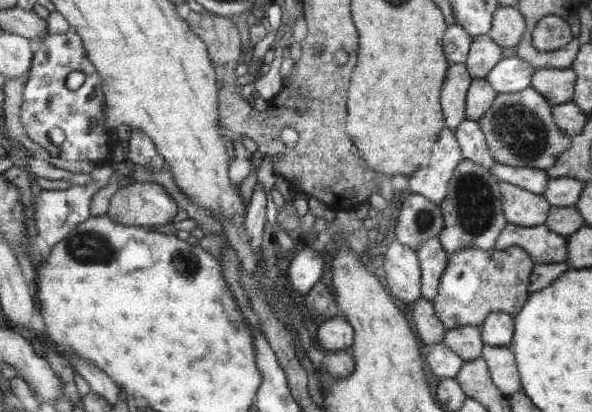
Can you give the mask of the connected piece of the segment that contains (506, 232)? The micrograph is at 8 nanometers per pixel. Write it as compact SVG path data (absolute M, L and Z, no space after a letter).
M508 223L497 239L495 250L519 247L531 254L538 264L568 262L567 236L553 232L547 224L525 228Z

